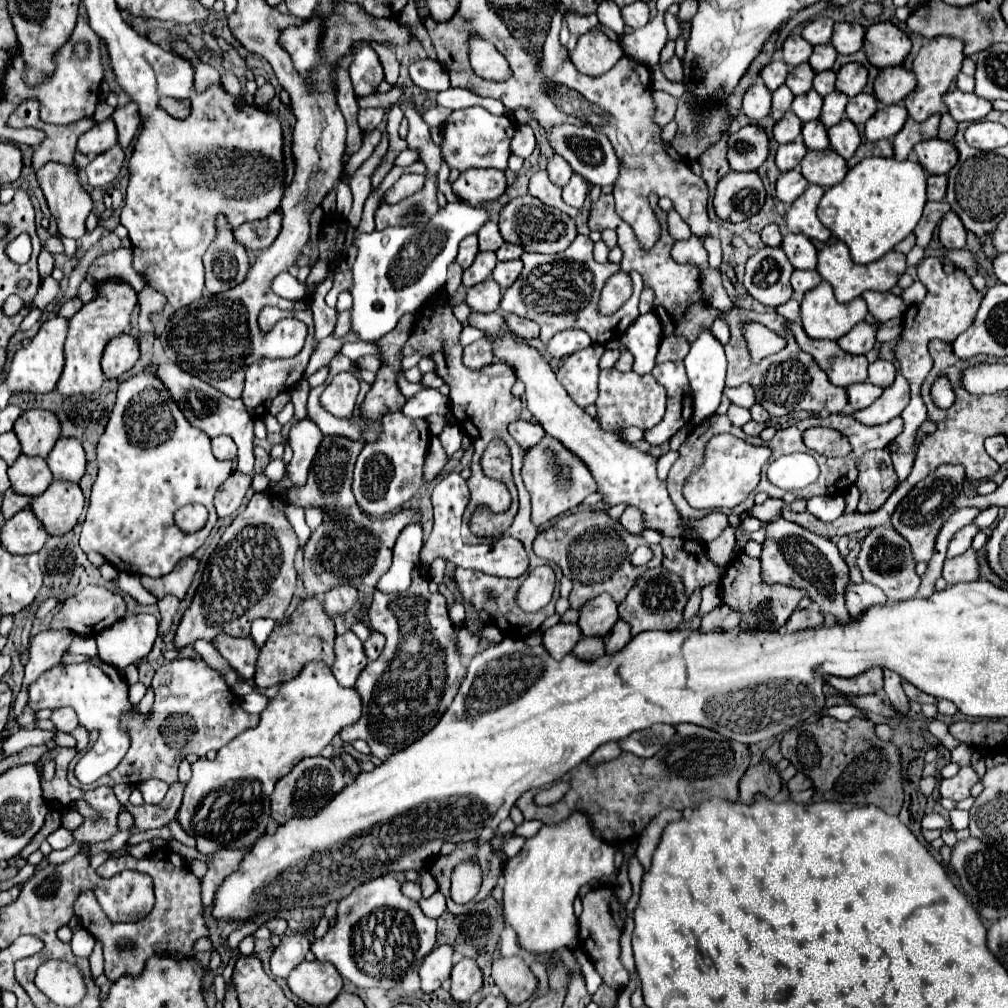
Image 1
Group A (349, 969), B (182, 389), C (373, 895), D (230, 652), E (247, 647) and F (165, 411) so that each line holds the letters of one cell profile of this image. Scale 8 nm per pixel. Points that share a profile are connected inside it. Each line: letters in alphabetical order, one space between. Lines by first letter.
A C
B
D E
F

